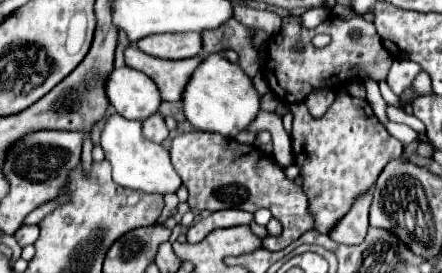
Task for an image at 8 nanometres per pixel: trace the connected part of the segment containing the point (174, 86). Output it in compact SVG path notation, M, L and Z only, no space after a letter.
M130 45L124 51L126 65L148 75L156 83L162 101L180 101L180 91L184 91L184 83L188 83L188 75L192 75L192 69L196 69L196 63L200 63L200 59L202 57L180 61L158 59L142 53L136 45Z

